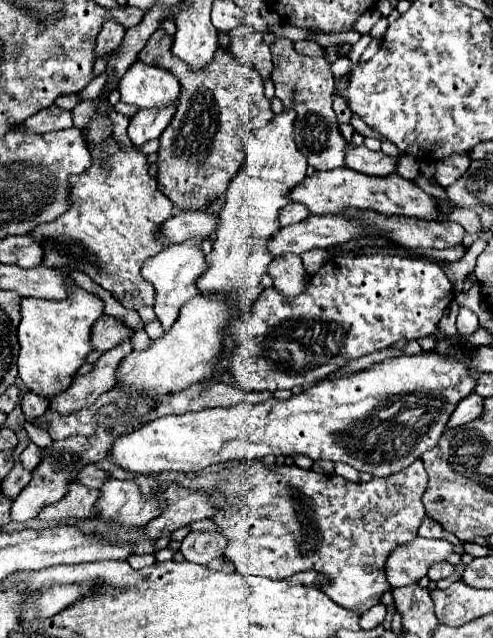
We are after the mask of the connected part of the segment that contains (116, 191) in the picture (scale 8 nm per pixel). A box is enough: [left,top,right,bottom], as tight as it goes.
[35,139,175,309]

